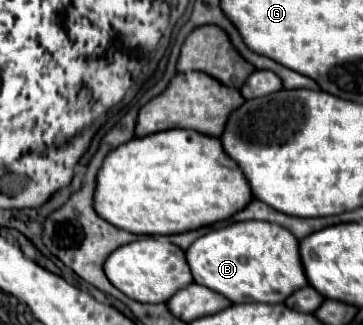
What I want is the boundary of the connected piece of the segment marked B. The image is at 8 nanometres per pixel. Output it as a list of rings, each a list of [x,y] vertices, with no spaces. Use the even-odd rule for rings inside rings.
[[[241,221],[199,237],[187,249],[187,261],[195,283],[225,295],[231,303],[283,303],[293,291],[307,285],[305,271],[301,271],[301,255],[297,255],[297,243],[299,239],[277,223]]]

